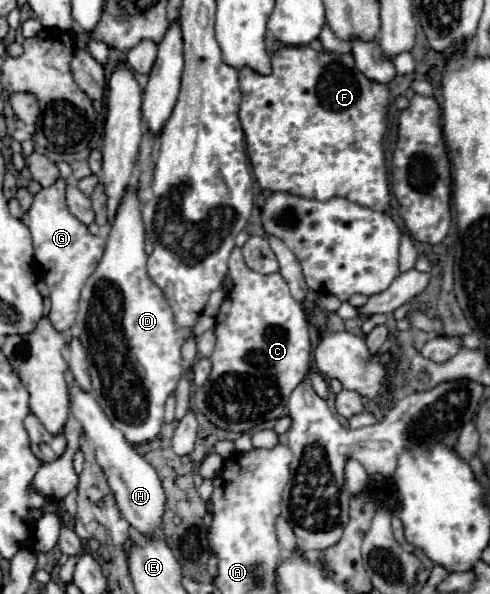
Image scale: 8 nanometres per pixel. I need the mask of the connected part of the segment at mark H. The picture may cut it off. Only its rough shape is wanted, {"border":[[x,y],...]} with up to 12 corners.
{"border":[[71,387],[71,413],[93,441],[121,515],[161,529],[155,469],[111,425],[91,393]]}

